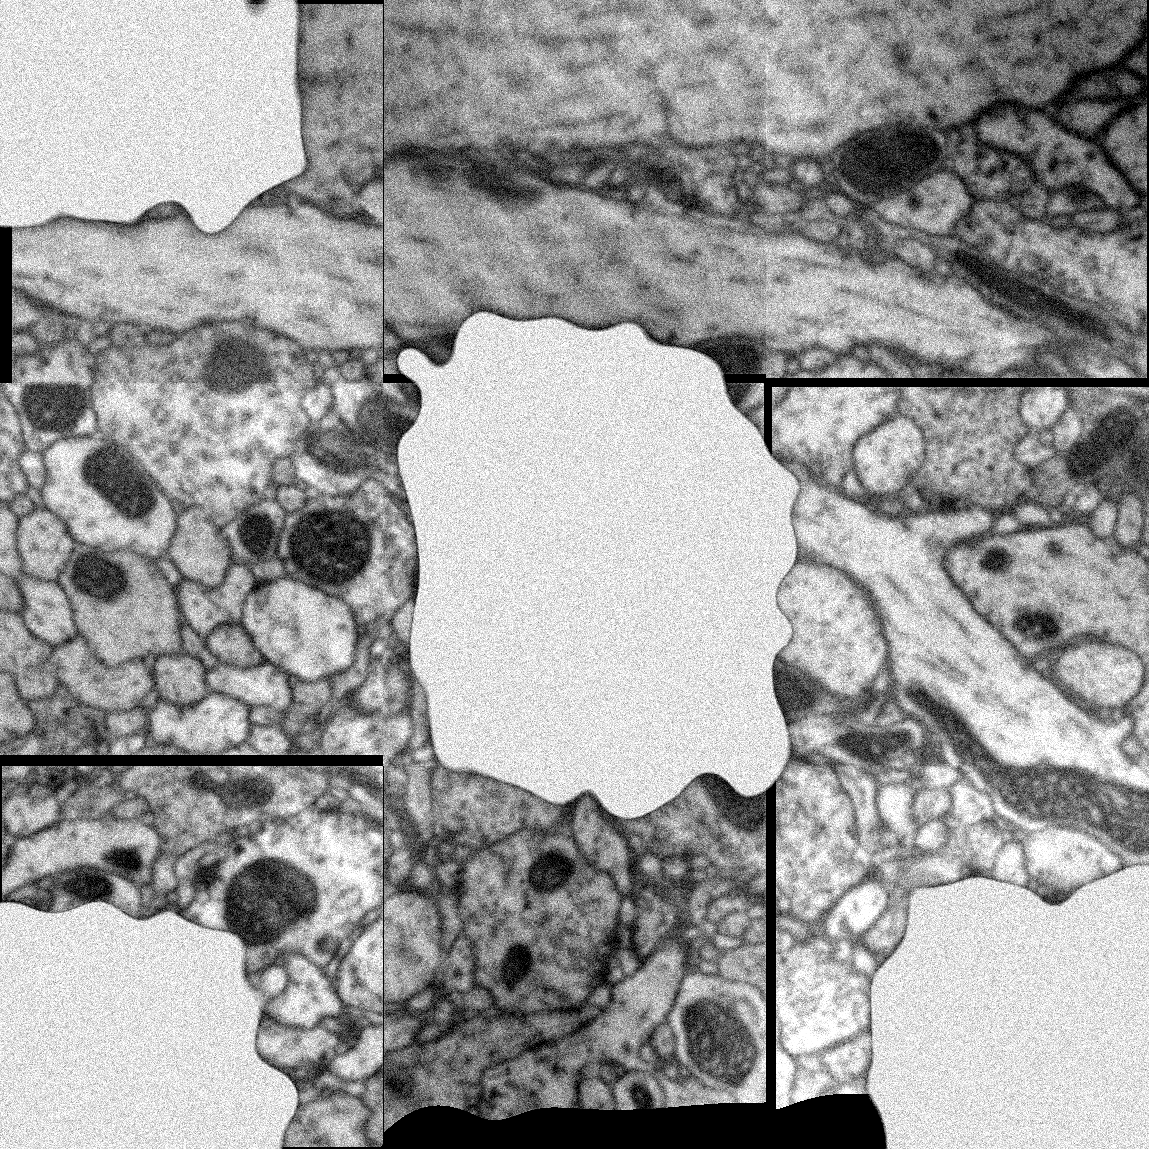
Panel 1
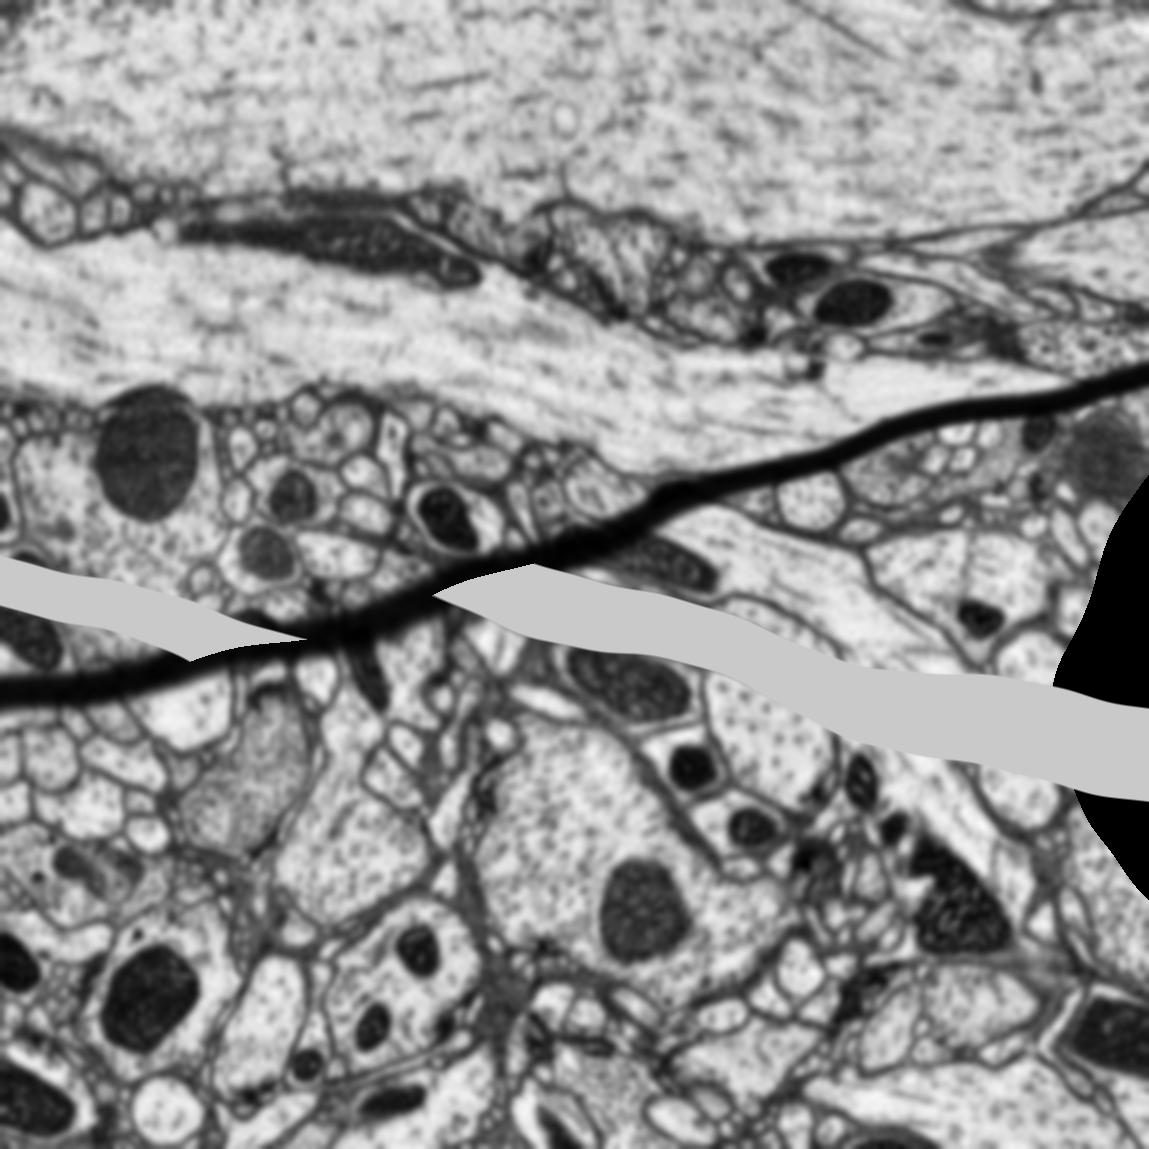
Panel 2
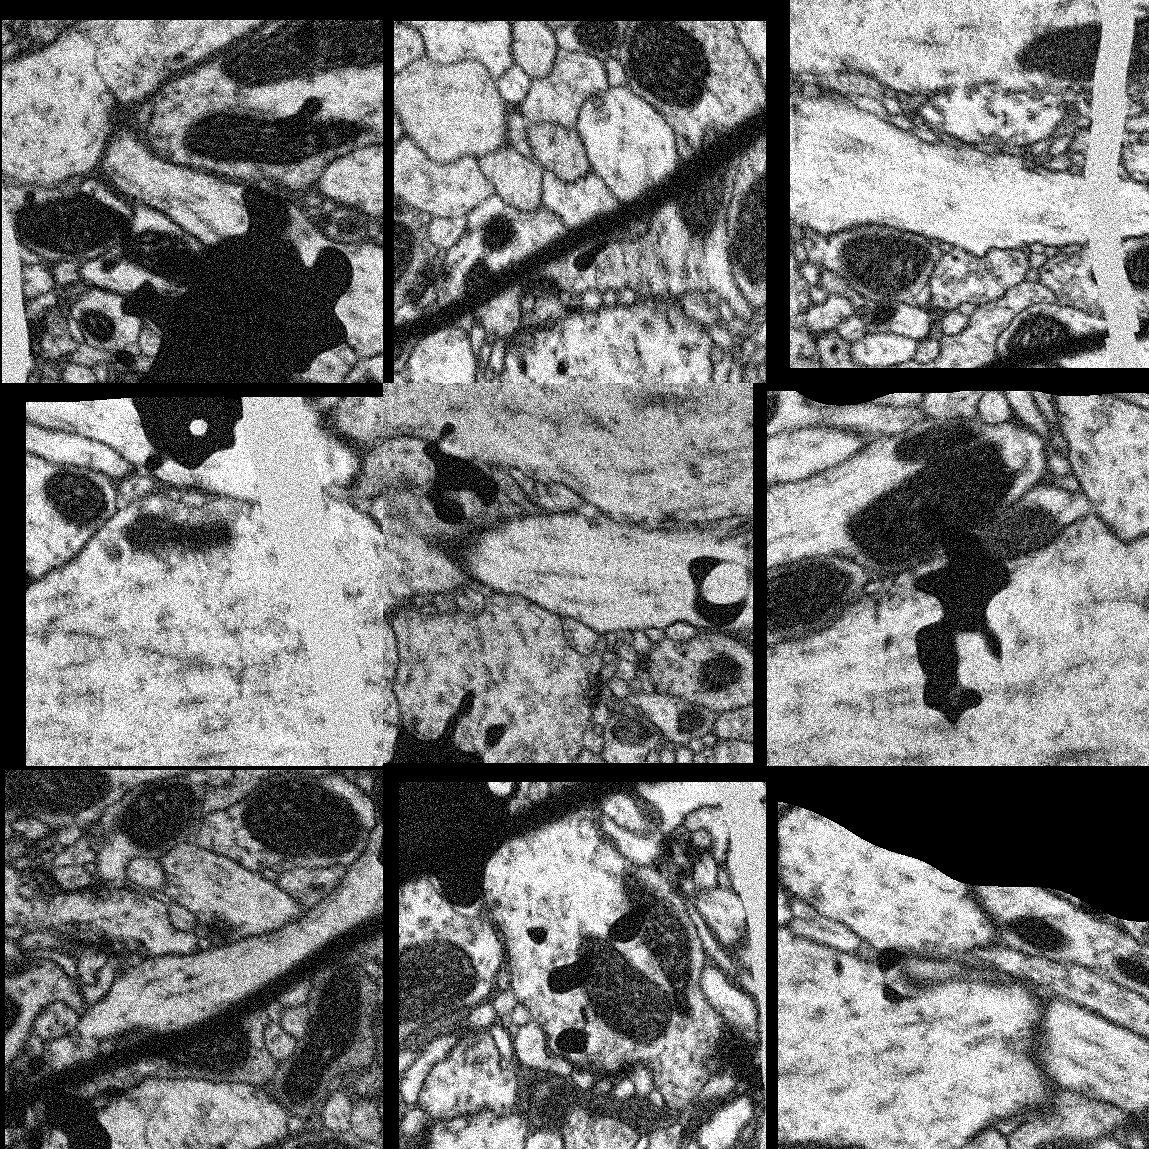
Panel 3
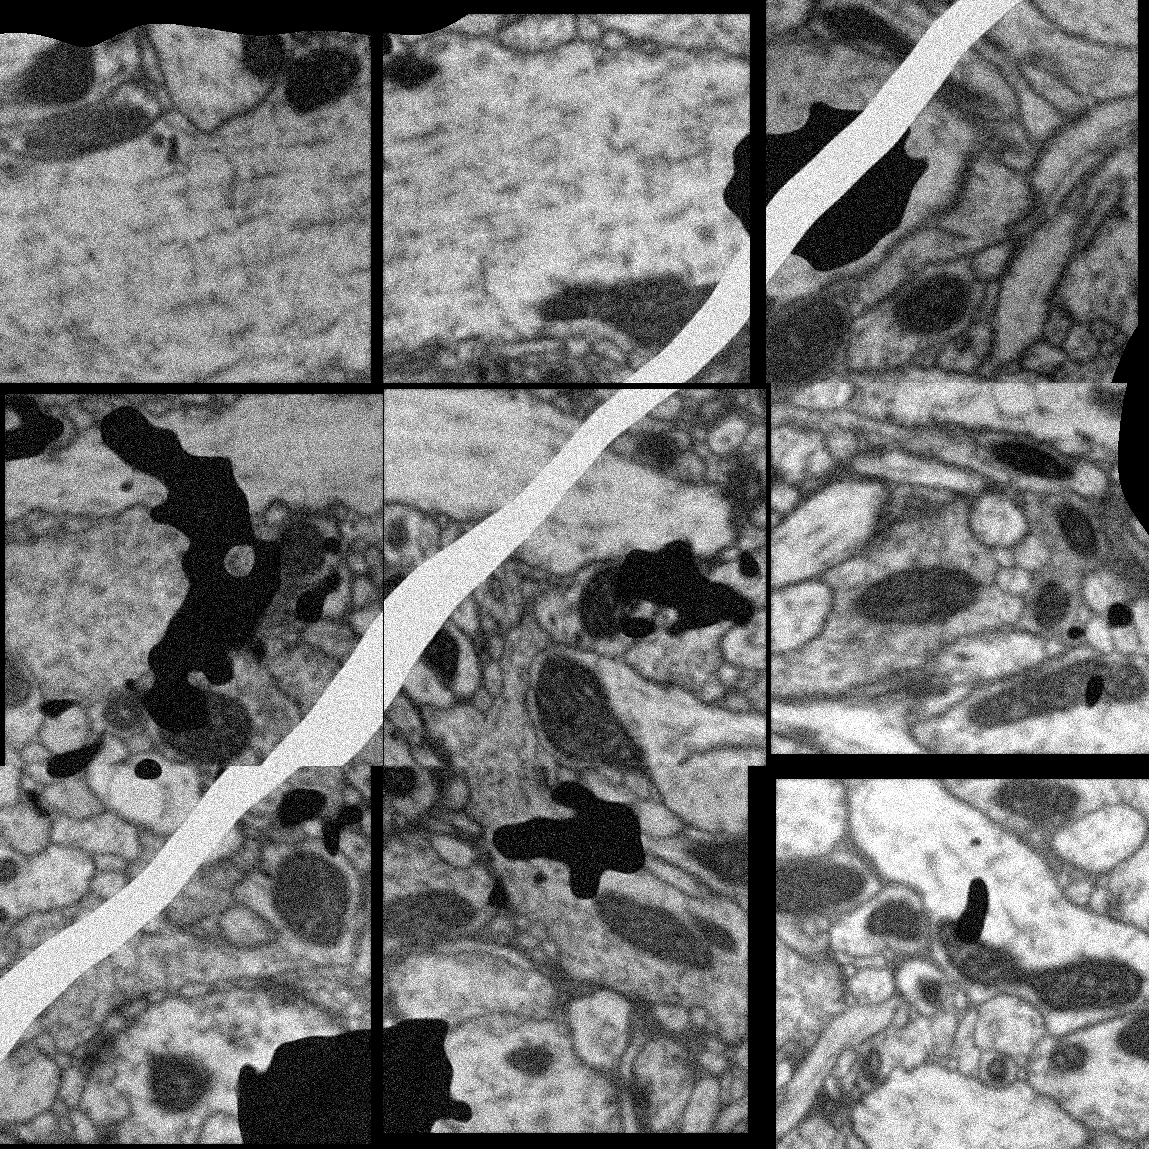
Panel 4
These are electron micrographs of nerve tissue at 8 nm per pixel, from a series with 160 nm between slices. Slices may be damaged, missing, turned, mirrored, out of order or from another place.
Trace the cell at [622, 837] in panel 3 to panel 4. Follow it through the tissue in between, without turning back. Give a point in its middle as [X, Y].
[724, 865]

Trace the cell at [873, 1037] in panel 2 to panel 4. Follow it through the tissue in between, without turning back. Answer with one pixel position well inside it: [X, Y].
[967, 1057]

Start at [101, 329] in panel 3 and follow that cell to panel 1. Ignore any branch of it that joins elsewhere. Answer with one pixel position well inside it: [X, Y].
[894, 802]

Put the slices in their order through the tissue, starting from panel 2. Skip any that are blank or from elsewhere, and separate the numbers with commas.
2, 1, 4, 3

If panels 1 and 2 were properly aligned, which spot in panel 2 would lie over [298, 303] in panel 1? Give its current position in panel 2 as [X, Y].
[215, 366]

